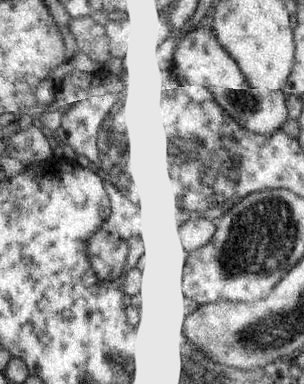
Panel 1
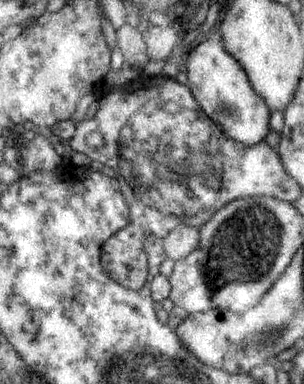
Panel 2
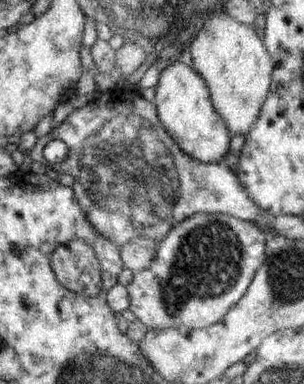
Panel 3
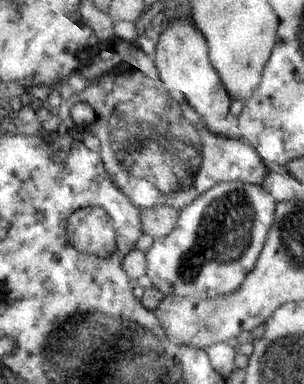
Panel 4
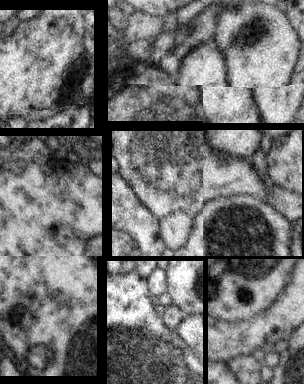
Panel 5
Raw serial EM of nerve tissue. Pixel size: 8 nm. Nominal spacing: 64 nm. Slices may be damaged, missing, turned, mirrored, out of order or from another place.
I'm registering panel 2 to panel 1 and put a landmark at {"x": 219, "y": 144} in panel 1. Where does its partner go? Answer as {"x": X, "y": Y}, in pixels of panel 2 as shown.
{"x": 207, "y": 152}

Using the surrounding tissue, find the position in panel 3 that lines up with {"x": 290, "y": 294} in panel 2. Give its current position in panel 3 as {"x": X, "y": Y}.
{"x": 248, "y": 310}

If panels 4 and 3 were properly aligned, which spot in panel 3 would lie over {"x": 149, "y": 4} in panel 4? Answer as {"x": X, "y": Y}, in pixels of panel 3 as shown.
{"x": 153, "y": 55}

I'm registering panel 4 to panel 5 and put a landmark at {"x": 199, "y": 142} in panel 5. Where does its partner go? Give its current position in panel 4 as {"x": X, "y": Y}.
{"x": 182, "y": 133}

